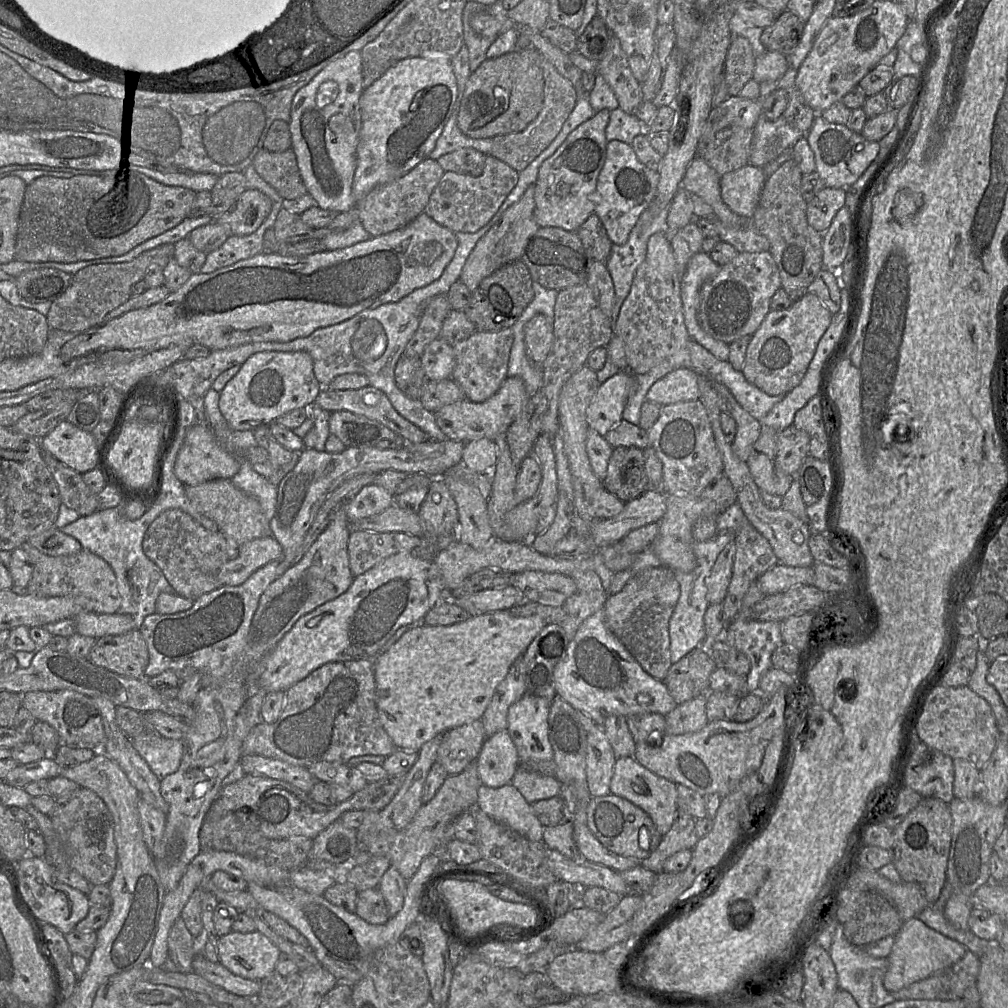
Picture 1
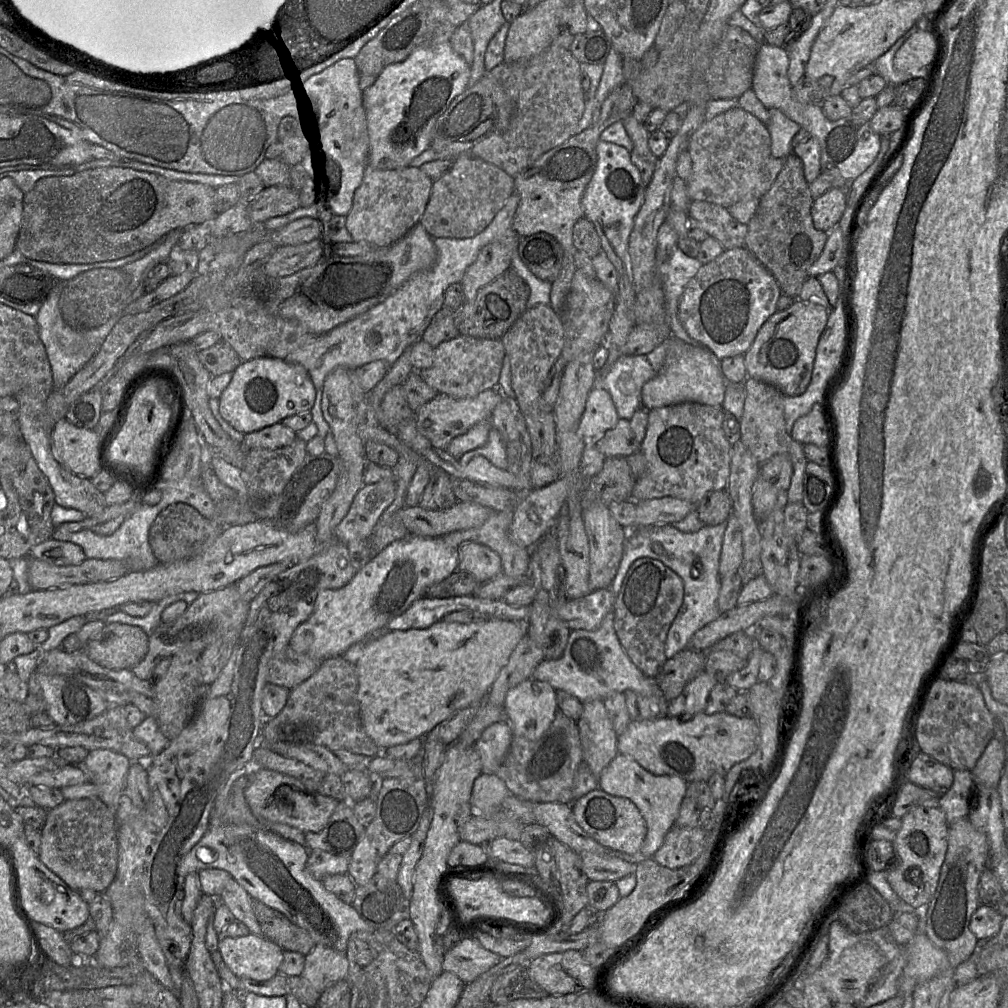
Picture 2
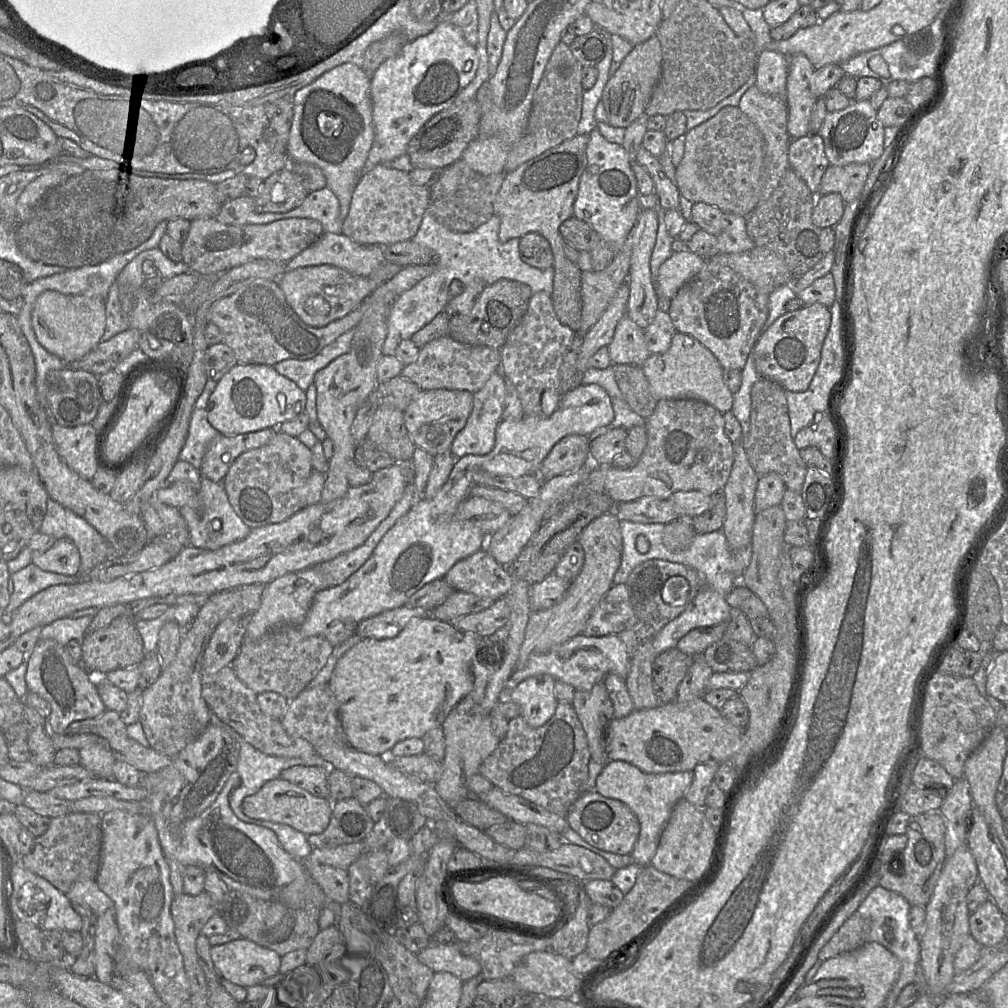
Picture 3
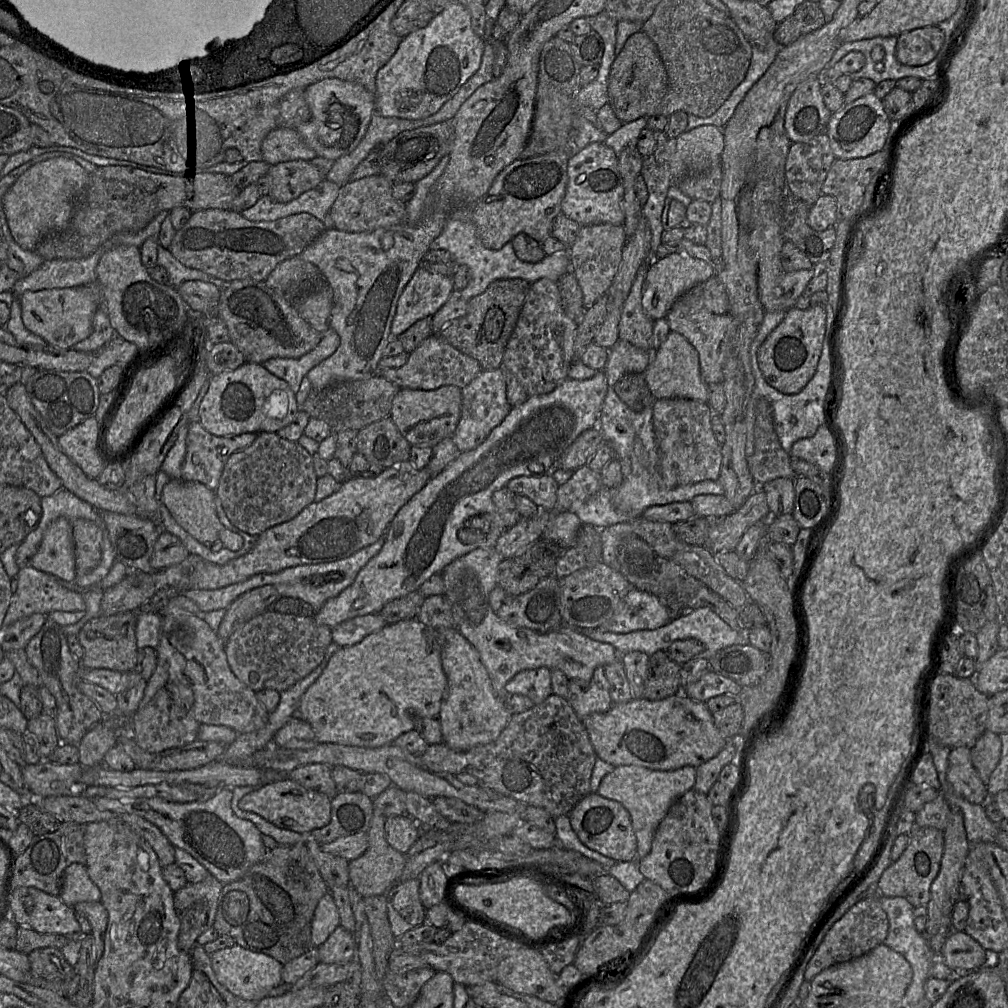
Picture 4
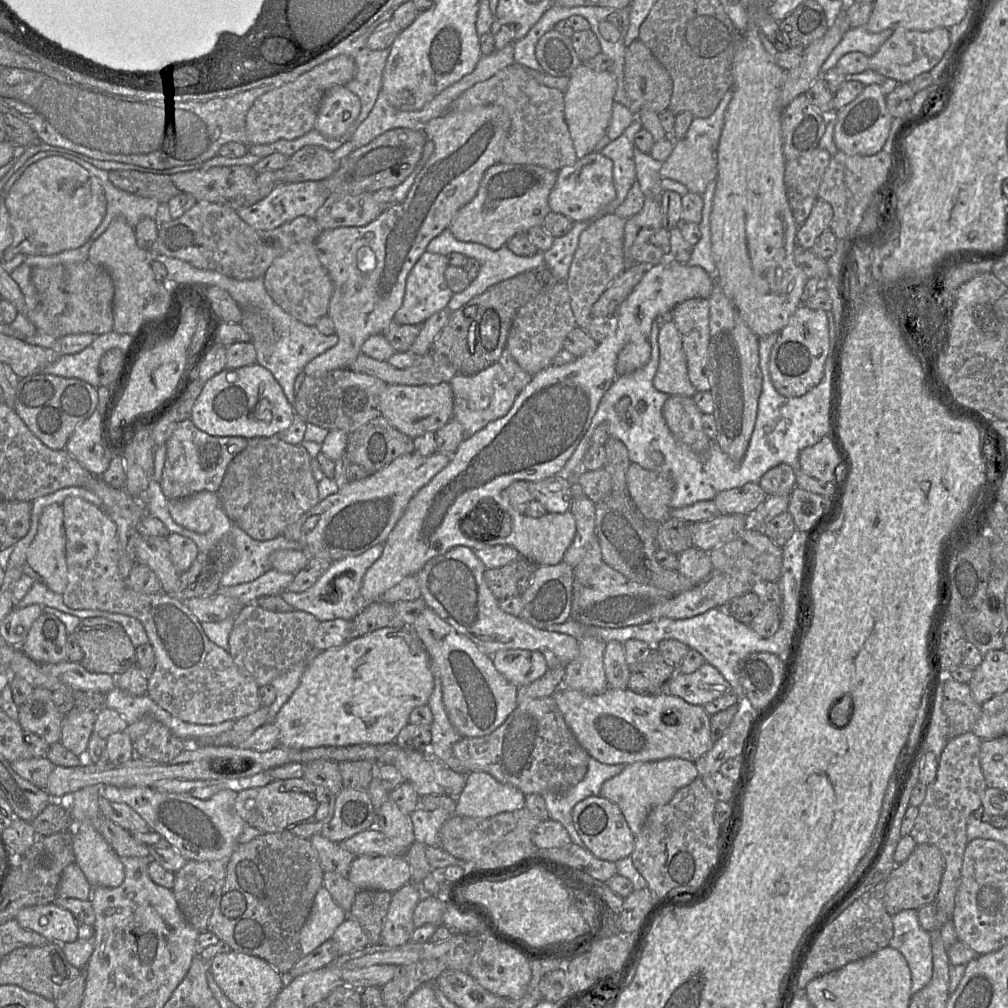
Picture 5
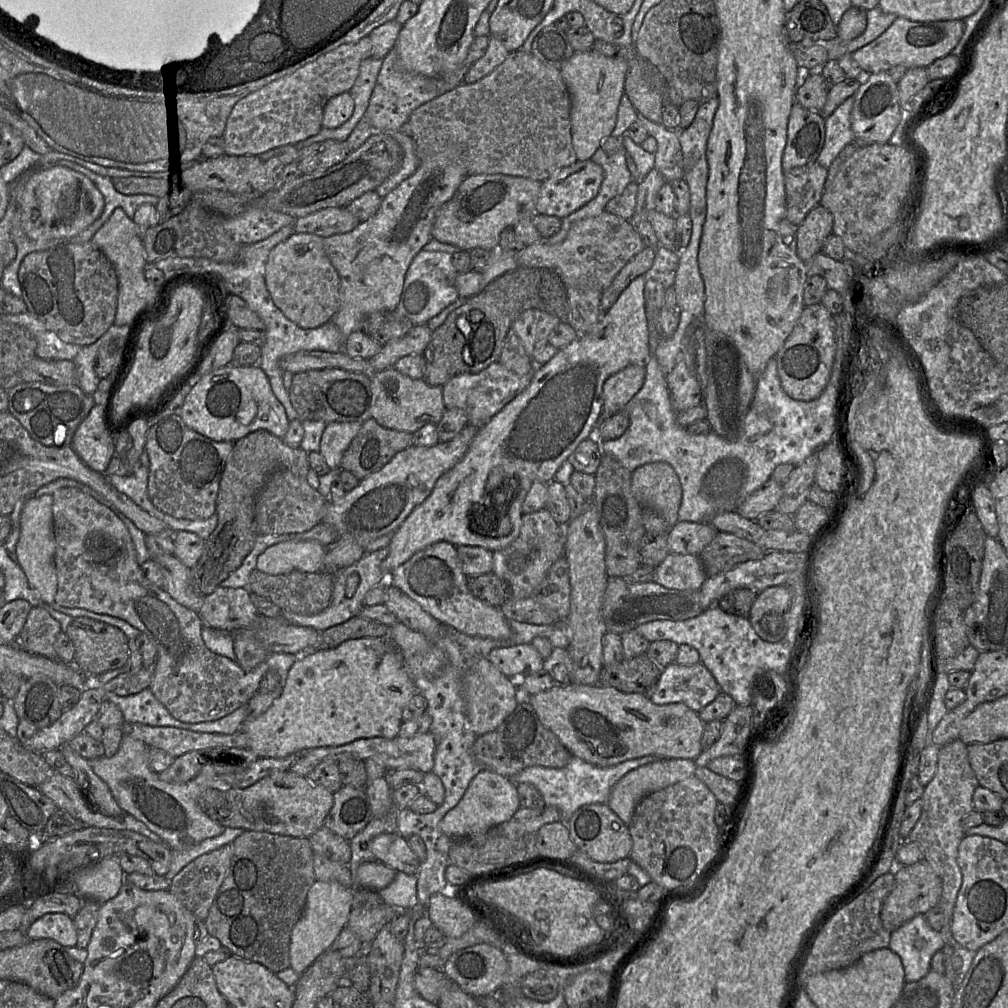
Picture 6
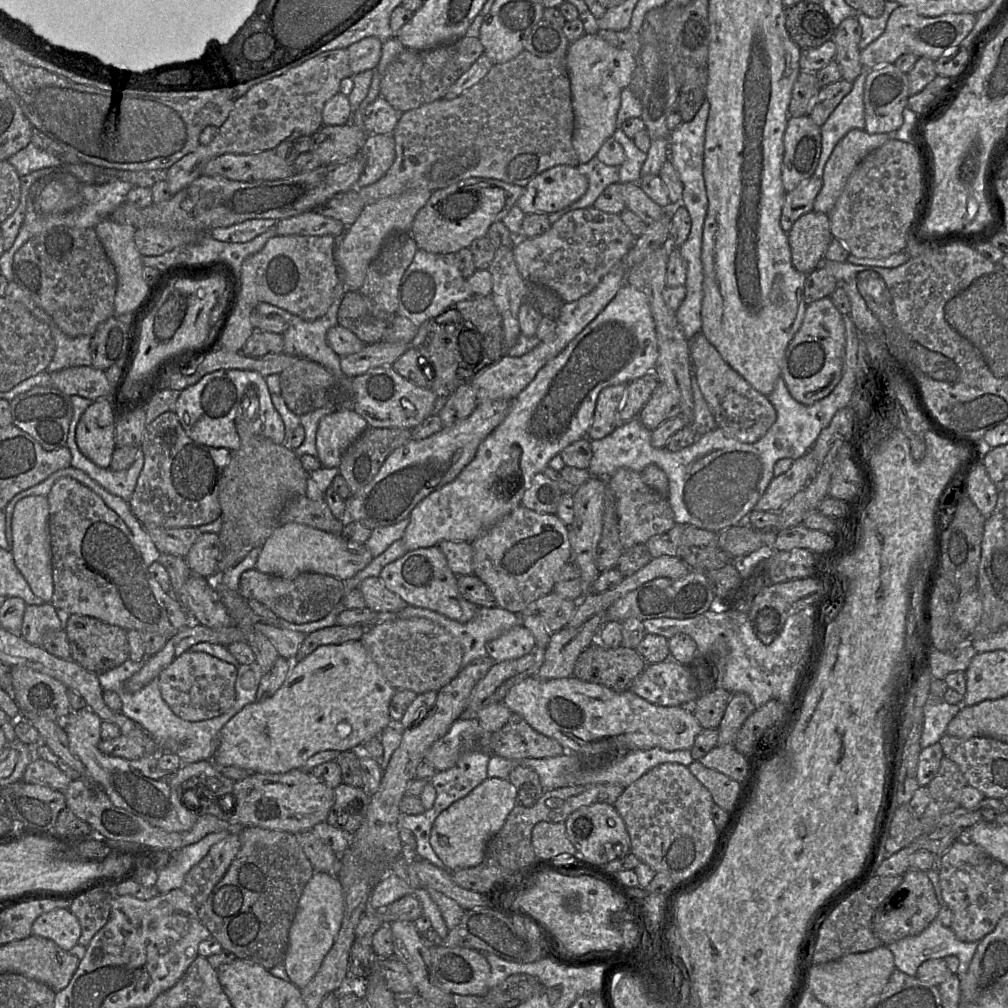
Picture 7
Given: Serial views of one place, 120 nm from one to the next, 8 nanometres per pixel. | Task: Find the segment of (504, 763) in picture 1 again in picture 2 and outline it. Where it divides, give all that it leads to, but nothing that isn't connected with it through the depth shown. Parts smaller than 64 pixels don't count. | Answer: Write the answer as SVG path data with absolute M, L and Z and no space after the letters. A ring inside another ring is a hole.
M501 721L490 725L474 745L480 756L482 773L496 774L502 765L513 738L511 725Z

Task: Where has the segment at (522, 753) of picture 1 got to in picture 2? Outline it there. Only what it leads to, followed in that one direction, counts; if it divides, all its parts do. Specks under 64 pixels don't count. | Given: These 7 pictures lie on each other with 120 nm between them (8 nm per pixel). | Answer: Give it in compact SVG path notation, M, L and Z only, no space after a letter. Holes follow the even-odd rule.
M530 678L507 692L504 710L513 735L538 741L558 711L556 690L547 682Z

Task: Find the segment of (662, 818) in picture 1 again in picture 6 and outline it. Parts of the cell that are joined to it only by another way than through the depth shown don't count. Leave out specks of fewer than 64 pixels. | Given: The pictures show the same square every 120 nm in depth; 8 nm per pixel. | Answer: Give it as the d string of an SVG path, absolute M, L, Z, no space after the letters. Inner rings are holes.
M680 758L659 759L640 766L628 772L613 786L608 805L628 825L632 820L636 806L647 794L694 775L696 767L693 759Z

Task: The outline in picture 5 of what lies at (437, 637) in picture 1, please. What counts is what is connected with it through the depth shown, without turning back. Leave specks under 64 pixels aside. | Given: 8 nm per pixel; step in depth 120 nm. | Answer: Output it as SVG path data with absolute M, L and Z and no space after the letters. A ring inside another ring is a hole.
M412 626L381 628L350 639L338 648L318 652L306 666L298 687L273 720L279 730L279 746L302 750L392 743L409 724L410 712L427 704L433 687L429 655Z

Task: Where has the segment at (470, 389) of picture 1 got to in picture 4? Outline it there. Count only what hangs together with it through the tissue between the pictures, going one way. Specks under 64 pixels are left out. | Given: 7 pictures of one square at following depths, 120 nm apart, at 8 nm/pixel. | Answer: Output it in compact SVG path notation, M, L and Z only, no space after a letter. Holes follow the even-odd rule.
M439 334L426 338L400 368L380 368L378 375L396 384L400 389L435 390L442 386L453 385L459 388L467 386L483 370L479 362L448 344Z

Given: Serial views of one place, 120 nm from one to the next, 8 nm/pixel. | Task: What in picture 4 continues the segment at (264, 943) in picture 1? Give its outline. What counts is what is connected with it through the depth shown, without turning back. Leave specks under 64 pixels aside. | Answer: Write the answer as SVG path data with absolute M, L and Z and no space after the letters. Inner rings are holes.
M237 944L211 954L211 963L218 981L236 998L259 1002L267 997L272 989L283 983L283 965L280 962L268 955L250 951Z

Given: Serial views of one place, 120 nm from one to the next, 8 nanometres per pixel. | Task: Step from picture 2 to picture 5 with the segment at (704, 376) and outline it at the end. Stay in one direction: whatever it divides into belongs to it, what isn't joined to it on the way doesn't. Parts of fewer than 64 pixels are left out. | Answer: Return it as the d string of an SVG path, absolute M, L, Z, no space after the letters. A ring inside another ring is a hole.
M673 321L660 327L658 342L659 365L654 387L669 395L694 397L697 390L689 379L682 338Z

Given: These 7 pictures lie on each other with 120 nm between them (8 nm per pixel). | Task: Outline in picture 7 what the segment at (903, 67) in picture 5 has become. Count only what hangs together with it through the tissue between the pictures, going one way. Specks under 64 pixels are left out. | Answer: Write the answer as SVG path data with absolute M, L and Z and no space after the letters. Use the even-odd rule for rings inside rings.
M899 5L888 18L884 32L860 51L860 61L865 69L894 63L901 55L912 53L936 61L941 55L955 49L973 29L976 14L947 13L936 17L919 15L908 7Z

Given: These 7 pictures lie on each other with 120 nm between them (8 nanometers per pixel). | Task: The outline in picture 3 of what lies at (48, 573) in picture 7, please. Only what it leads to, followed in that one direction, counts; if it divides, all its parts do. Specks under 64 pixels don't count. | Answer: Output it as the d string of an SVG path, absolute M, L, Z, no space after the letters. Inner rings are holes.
M60 538L44 552L32 551L32 563L40 569L67 576L78 576L80 573L80 553L75 544L68 538Z

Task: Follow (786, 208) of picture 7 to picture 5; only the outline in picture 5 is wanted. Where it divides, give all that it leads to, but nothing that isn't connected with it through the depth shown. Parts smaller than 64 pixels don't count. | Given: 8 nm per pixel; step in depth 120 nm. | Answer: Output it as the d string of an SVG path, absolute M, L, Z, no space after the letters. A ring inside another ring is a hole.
M818 146L785 163L786 193L798 226L808 218L819 198L818 190L830 160L829 151Z

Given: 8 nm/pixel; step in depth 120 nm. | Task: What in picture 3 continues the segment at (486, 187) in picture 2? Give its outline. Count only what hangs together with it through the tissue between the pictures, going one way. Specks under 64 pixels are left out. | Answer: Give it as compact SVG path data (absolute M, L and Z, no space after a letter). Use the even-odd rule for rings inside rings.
M459 159L442 170L441 176L430 188L429 211L444 227L454 232L472 232L487 222L494 215L494 201L504 181L505 173L483 175L472 170L468 164Z

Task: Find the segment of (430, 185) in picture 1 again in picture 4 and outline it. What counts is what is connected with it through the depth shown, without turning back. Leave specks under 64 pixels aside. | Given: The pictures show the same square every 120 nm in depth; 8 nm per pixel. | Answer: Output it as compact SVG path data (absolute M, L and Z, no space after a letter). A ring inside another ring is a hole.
M377 174L356 181L349 181L340 187L338 196L330 208L333 227L346 232L372 232L405 221L405 203L392 195L393 183Z

